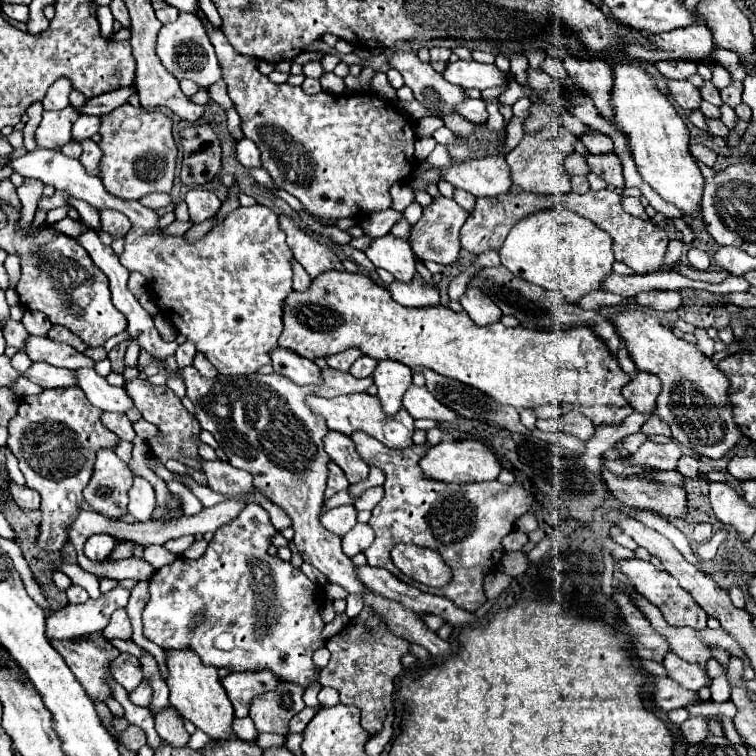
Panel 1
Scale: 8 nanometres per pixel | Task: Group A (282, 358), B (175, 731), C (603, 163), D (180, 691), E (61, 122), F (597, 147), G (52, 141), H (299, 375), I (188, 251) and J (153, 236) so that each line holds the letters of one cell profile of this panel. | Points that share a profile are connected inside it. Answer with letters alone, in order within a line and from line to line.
A H
B
C
D
E G
F
I J

